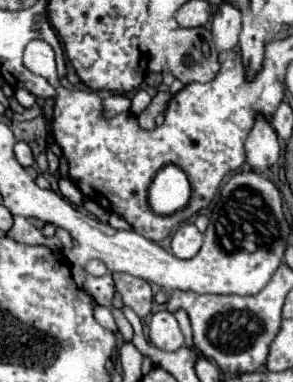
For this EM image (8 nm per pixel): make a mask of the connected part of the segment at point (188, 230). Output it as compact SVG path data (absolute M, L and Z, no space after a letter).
M186 222L182 224L176 234L172 236L172 254L176 258L192 258L198 254L202 246L202 234L198 232L198 228L192 224L192 222Z

